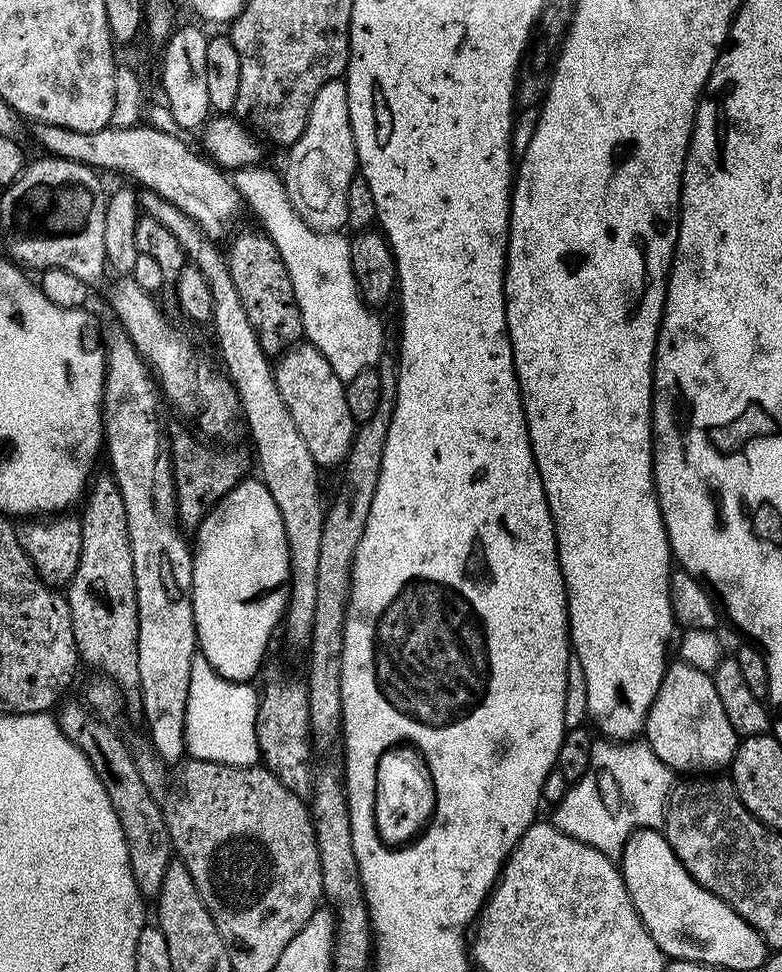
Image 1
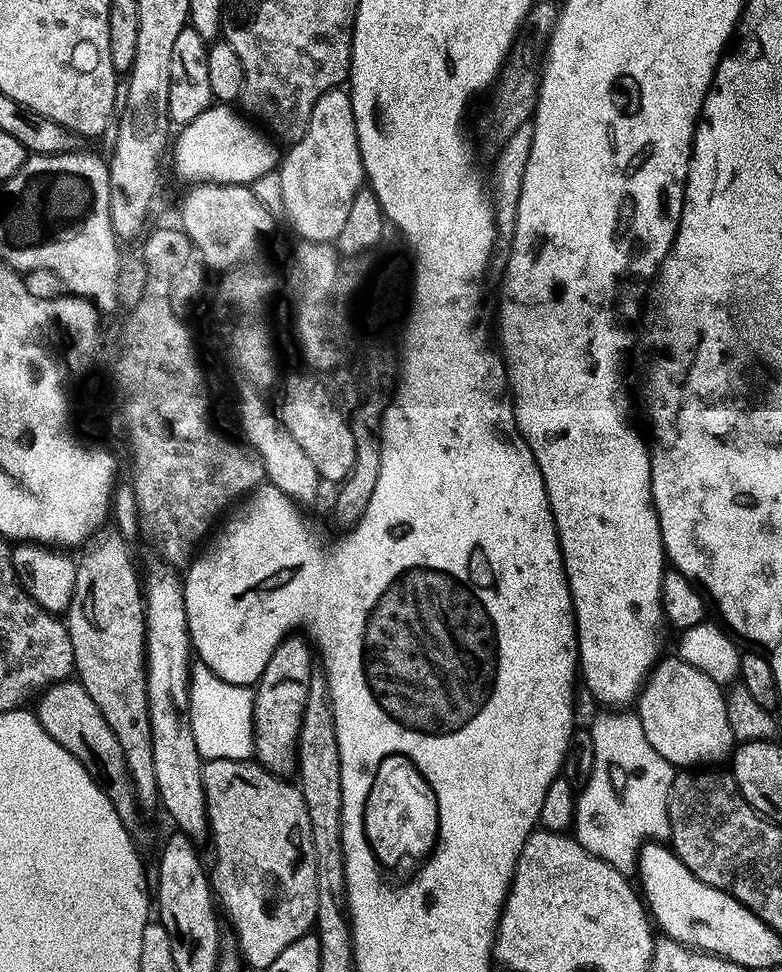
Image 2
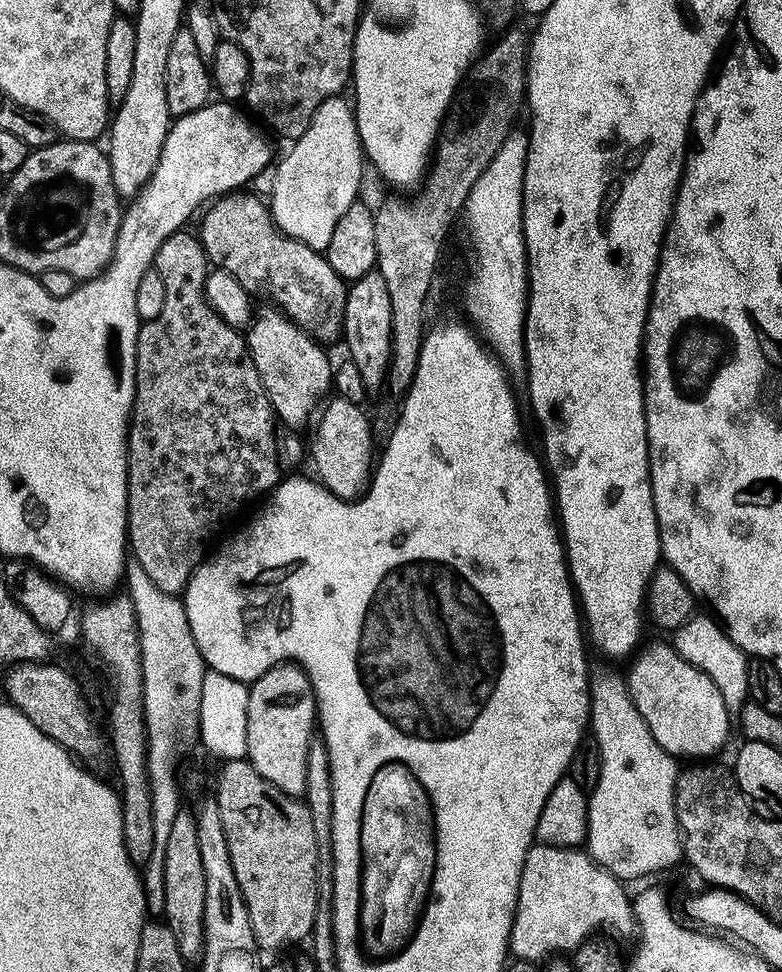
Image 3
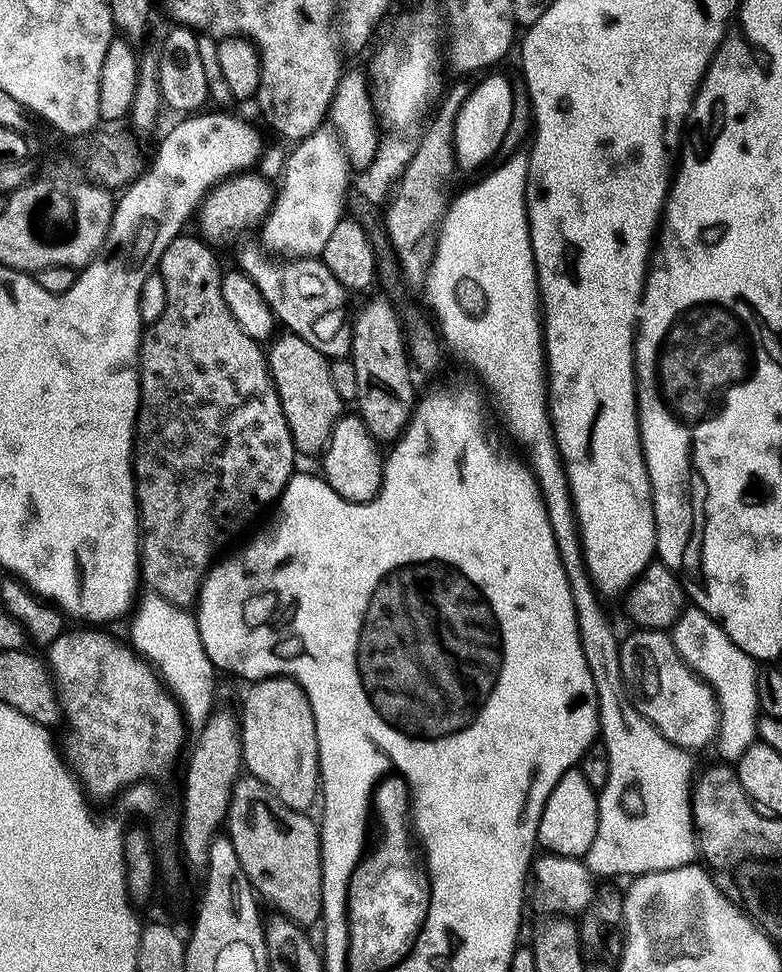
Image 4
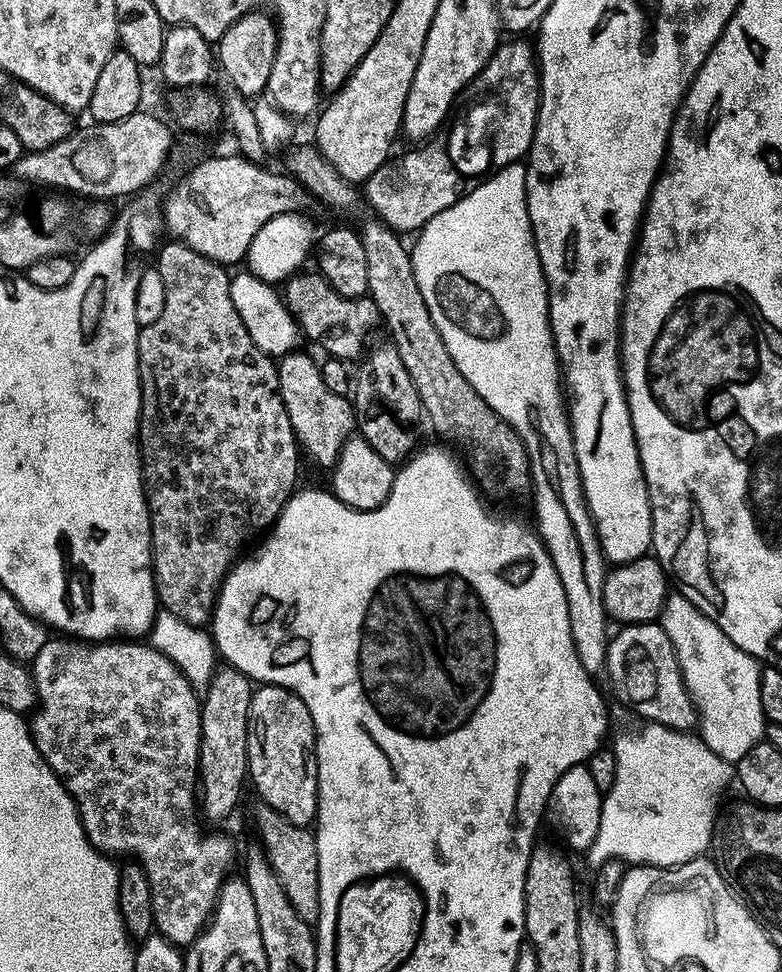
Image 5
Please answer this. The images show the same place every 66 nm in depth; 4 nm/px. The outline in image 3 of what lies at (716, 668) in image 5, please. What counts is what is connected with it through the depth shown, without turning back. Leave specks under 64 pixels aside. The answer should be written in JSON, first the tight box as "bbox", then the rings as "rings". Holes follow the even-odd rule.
{"bbox":[674,615,749,710],"rings":[[[693,615],[692,619],[676,629],[674,633],[676,652],[686,662],[693,664],[699,672],[706,674],[710,678],[710,682],[714,682],[714,686],[718,686],[729,710],[739,710],[749,699],[749,657],[730,639],[727,632],[711,615],[708,615],[709,617],[700,615]]]}

